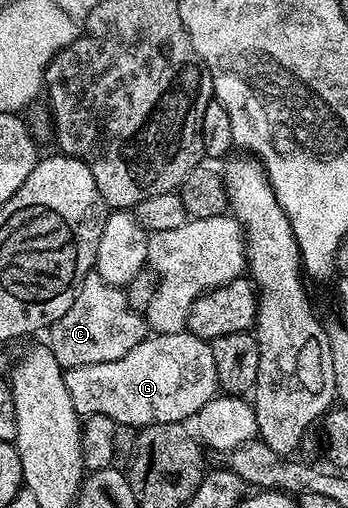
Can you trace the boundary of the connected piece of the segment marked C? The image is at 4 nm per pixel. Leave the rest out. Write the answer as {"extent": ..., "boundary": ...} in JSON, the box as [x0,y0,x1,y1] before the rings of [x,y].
{"extent":[46,275,150,369],"boundary":[[[95,275],[84,278],[77,288],[74,303],[70,303],[70,311],[66,311],[66,315],[53,323],[46,333],[48,349],[54,359],[58,359],[61,369],[122,359],[126,351],[134,351],[134,347],[138,347],[138,343],[142,343],[149,336],[150,330],[143,316],[132,310],[124,293],[127,292],[121,286],[106,283]]]}

